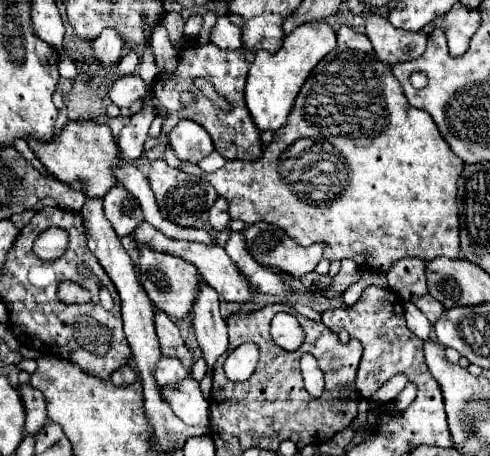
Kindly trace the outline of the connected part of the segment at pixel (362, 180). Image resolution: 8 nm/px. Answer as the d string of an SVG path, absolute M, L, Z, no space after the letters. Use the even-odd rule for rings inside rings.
M342 25L338 31L338 45L334 51L330 51L308 75L308 79L304 81L294 107L288 115L288 121L284 127L280 127L280 131L274 133L272 141L266 145L264 155L256 161L226 161L226 165L214 173L202 173L196 165L186 163L182 169L186 173L198 175L206 181L210 181L216 187L216 193L224 199L228 199L230 205L230 217L232 219L242 219L244 223L252 225L256 221L266 221L266 223L274 223L280 229L284 229L290 237L294 237L300 245L312 245L316 241L324 241L328 243L324 257L332 259L332 261L340 261L344 257L354 259L360 267L366 269L374 269L374 271L382 271L386 273L388 267L402 257L418 257L424 261L430 261L434 257L450 257L456 259L460 255L460 245L458 245L458 209L456 209L456 181L462 173L462 159L458 155L452 153L452 149L448 147L448 143L444 143L440 131L436 131L436 123L432 123L432 117L426 111L420 111L416 107L412 107L406 99L404 99L404 91L400 87L400 81L394 79L392 69L388 67L388 63L382 63L380 59L376 59L376 53L372 49L372 43L366 35L354 31L352 27Z

